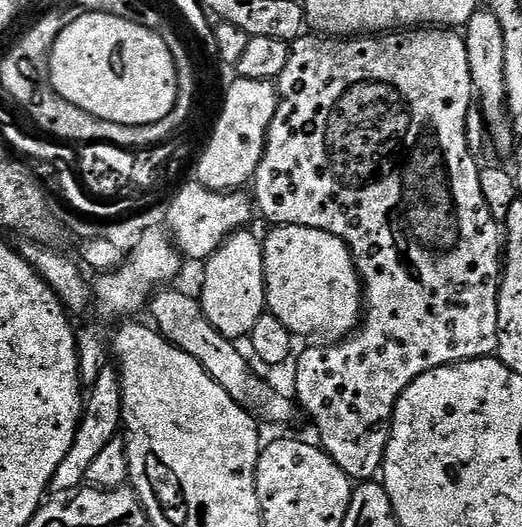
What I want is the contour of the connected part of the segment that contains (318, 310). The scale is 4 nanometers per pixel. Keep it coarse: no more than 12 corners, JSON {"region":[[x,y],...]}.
{"region":[[313,225],[263,238],[267,312],[297,338],[362,320],[348,245]]}

